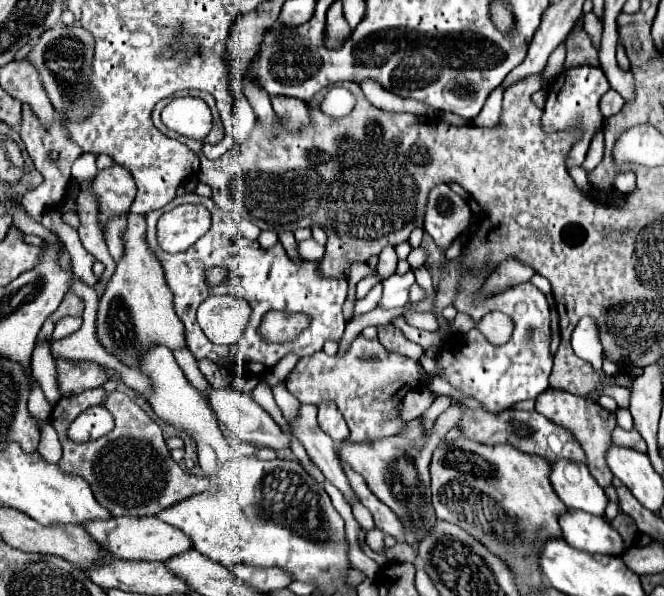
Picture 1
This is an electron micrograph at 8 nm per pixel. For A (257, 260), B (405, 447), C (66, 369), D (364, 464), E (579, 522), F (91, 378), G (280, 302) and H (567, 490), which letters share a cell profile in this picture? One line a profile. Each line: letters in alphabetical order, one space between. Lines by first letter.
A G
B D
C F
E
H

